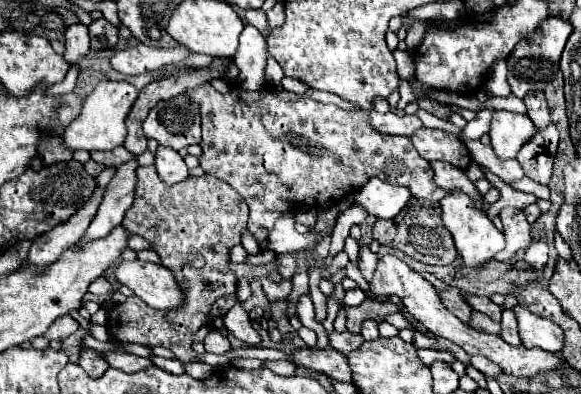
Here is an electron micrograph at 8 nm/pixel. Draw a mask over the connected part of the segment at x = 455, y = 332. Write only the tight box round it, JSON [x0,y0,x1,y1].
[369,255,563,377]

